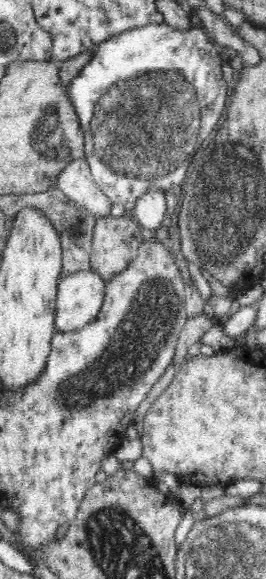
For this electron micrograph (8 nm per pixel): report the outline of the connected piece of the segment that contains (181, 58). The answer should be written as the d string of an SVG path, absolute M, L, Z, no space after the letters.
M165 22L148 23L98 44L80 72L66 83L68 100L79 124L78 133L84 133L84 159L96 185L112 204L132 211L140 195L149 189L180 187L192 156L196 156L196 148L208 140L208 134L218 124L229 87L222 79L220 55L209 37L194 26L188 32L180 32Z

